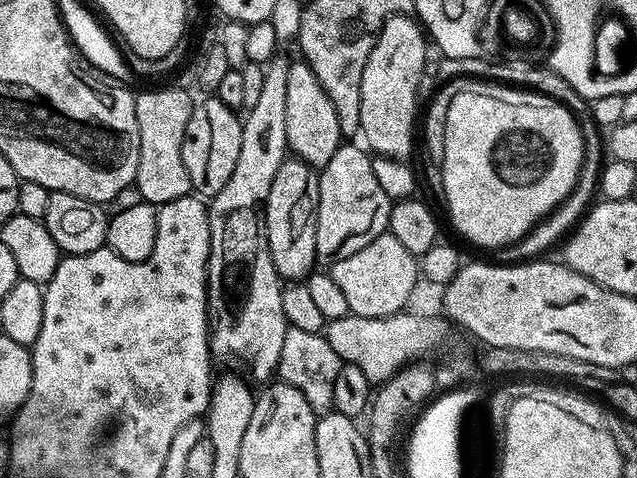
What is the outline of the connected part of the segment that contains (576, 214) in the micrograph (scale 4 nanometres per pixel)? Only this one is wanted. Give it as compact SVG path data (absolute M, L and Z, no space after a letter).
M525 60L491 63L495 64L491 64L487 68L487 76L489 79L512 80L515 84L528 84L529 87L536 88L539 92L544 92L544 94L547 95L544 97L550 98L552 101L560 104L566 104L572 112L578 114L579 133L583 139L583 165L579 171L575 189L572 190L542 222L537 224L532 232L526 232L516 244L509 244L505 248L498 249L498 263L522 264L547 254L547 251L549 251L559 239L560 243L560 241L578 225L579 221L583 219L585 213L590 209L597 196L599 174L605 163L605 140L601 135L599 123L597 123L593 118L593 114L588 110L588 101L576 94L569 86L569 82L565 82L565 78L558 76L549 66L540 66L538 63Z

